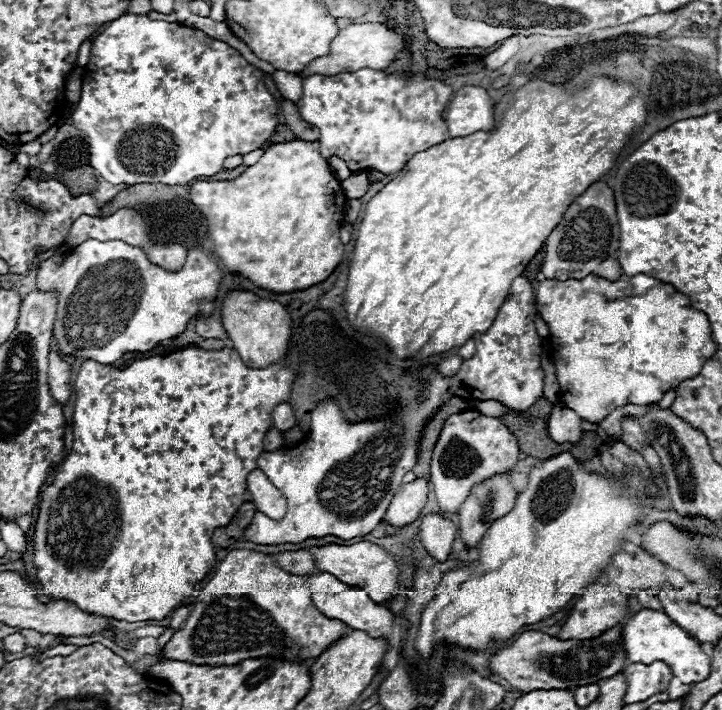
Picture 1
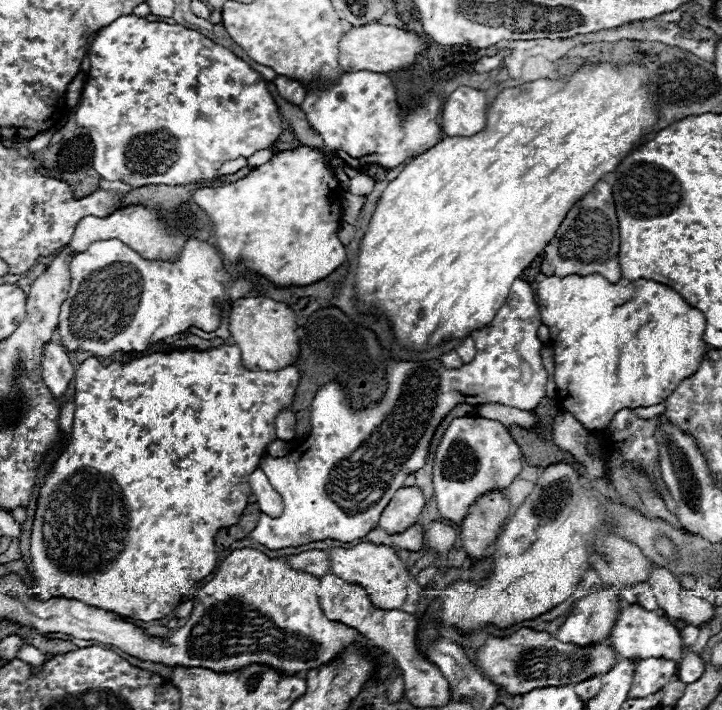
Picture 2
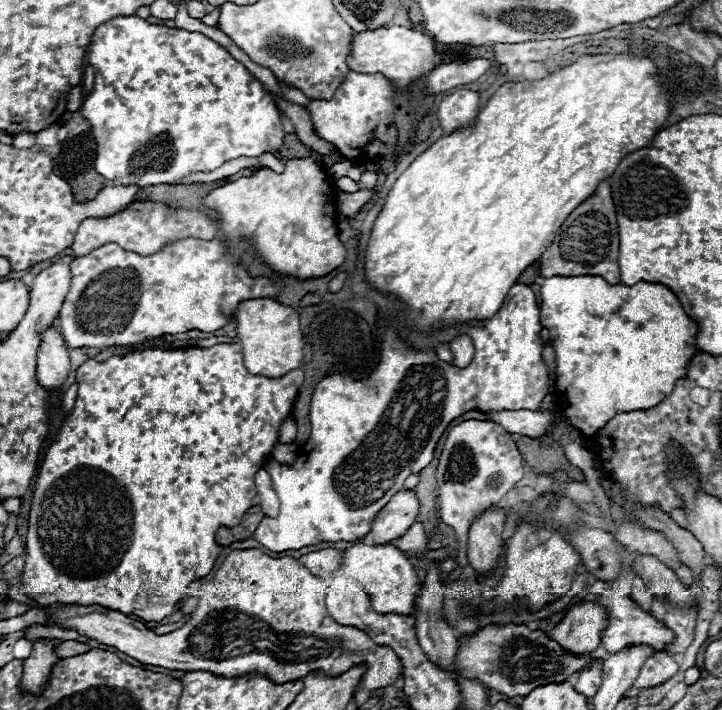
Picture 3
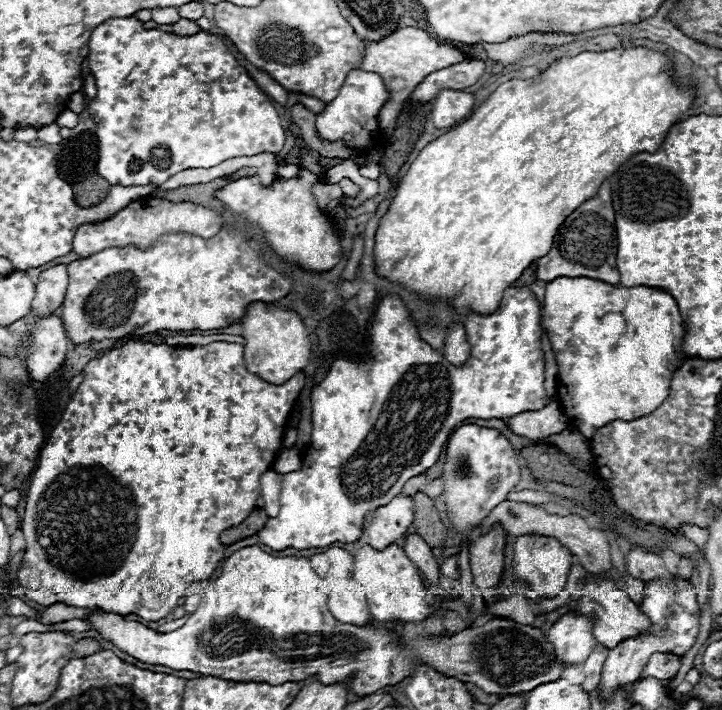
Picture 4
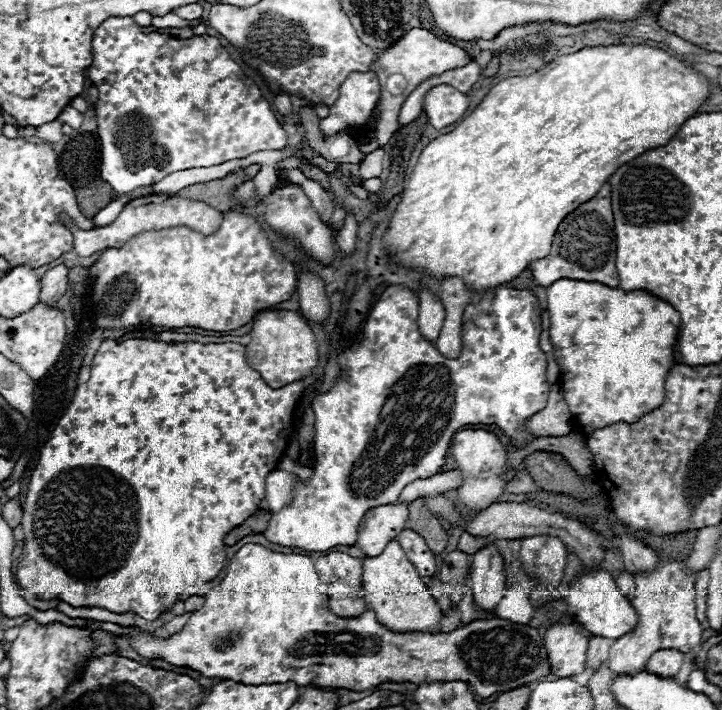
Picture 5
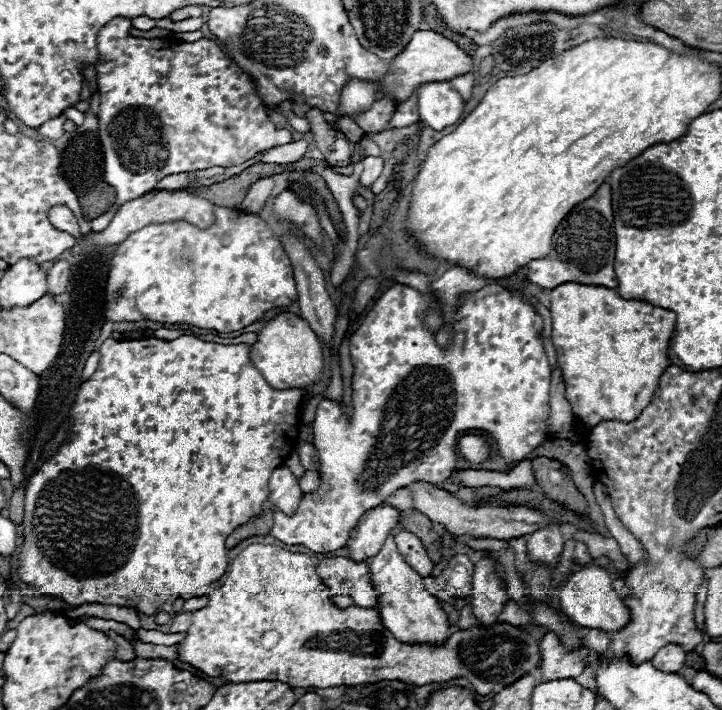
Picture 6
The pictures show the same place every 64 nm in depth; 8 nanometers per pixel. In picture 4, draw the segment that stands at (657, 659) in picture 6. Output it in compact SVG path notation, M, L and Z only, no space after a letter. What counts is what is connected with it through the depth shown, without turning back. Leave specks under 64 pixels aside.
M656 652L650 656L648 664L644 666L642 678L656 678L656 680L670 680L678 674L680 670L680 656L676 654L664 654Z

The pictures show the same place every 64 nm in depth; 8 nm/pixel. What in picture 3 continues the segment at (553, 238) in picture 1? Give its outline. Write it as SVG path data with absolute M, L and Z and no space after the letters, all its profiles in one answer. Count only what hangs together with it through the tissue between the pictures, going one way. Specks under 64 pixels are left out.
M600 182L596 192L576 206L560 226L552 246L540 258L540 274L550 276L602 276L608 284L620 284L618 268L618 224L608 182Z

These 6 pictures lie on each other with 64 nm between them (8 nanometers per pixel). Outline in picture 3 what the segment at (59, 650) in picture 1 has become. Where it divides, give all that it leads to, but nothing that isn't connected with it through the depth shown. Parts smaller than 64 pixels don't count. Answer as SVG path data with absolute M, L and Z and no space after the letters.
M20 639L14 645L12 653L15 654L16 659L27 659L33 650L32 644L26 639Z

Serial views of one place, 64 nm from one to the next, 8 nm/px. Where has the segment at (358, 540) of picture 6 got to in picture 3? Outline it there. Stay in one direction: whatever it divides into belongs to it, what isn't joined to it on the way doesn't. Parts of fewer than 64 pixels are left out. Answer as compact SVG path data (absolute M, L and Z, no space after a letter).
M400 490L392 500L378 512L372 522L372 534L376 544L388 544L394 538L406 534L406 530L416 522L420 510L420 500L414 490Z

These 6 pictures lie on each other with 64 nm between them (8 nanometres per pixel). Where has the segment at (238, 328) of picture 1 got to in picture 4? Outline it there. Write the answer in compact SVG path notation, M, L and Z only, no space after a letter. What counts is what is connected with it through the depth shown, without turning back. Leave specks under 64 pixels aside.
M252 302L240 324L244 328L242 338L246 340L244 362L248 372L258 374L272 384L284 384L310 362L310 338L298 312L278 308L272 302Z

